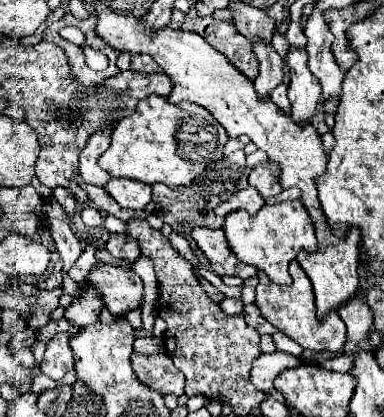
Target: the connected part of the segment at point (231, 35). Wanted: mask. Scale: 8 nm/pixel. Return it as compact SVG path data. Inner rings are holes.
M188 17L182 23L184 31L196 31L214 49L224 53L232 65L236 65L246 77L258 75L258 59L250 49L250 41L234 29L232 21L216 21L212 17Z

